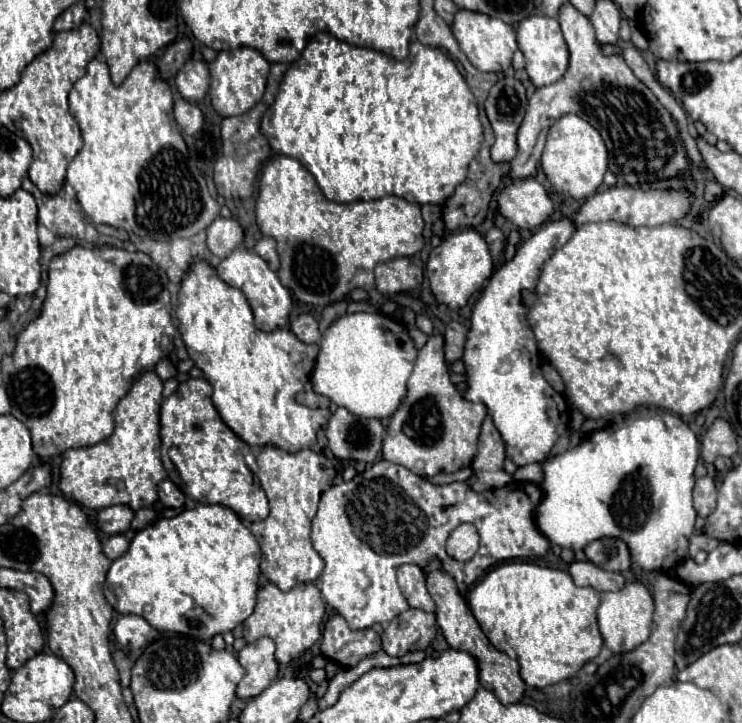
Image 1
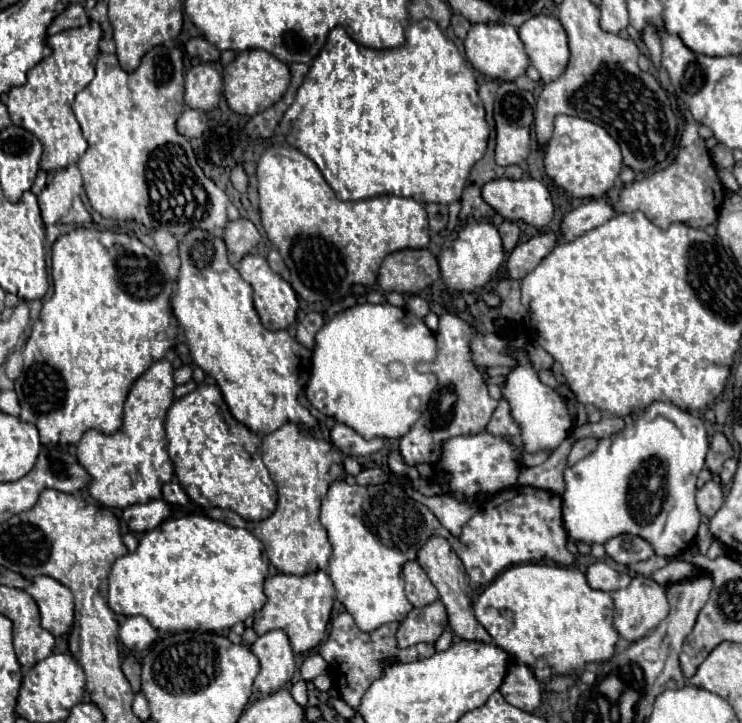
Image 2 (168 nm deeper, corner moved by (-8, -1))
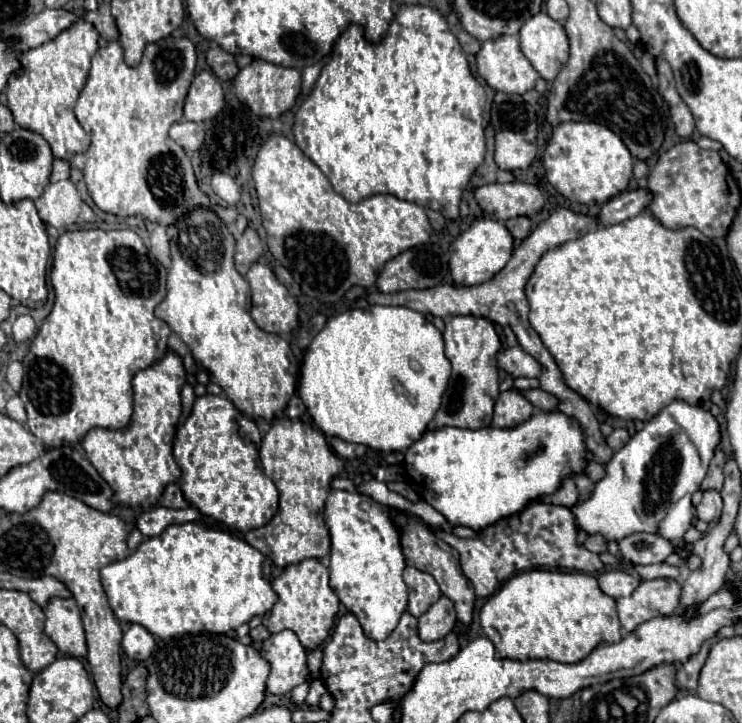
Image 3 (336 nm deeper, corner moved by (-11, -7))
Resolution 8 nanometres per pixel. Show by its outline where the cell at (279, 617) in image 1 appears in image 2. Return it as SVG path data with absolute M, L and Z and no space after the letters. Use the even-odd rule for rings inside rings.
M316 570L316 572L304 574L304 576L274 574L274 576L266 578L264 592L268 596L268 602L254 616L254 630L258 636L262 636L270 630L282 628L288 634L290 644L296 654L312 650L322 642L328 620L330 620L330 610L334 604L334 584L324 570Z

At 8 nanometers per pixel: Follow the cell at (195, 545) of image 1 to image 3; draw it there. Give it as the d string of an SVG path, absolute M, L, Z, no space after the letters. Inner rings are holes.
M201 522L173 524L163 534L147 538L129 558L107 564L101 570L101 580L117 619L141 624L161 640L199 632L225 634L253 616L263 616L277 602L277 594L271 588L271 561L243 538L213 530Z

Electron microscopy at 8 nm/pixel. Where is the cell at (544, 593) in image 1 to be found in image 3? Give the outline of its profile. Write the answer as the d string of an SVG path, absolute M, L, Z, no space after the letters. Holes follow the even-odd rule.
M527 570L511 576L479 612L485 636L495 644L499 658L555 660L575 664L599 644L621 640L615 600L599 590L595 576L585 572Z

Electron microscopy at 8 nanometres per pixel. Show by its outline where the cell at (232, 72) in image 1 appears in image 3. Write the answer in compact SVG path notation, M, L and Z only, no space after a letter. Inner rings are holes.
M253 60L249 66L241 68L239 74L233 80L237 98L249 106L249 110L257 116L267 118L279 118L283 112L287 112L301 90L301 72L295 68L283 68L265 60Z

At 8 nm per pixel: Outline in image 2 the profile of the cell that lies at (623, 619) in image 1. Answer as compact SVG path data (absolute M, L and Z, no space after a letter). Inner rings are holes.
M636 576L628 588L612 592L614 628L626 640L638 640L668 616L666 590L648 576Z

